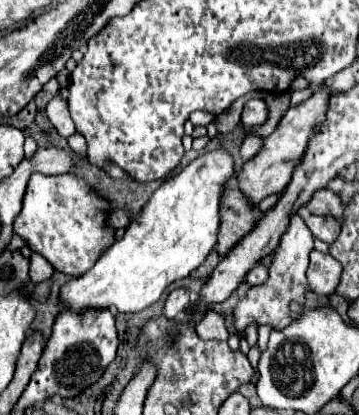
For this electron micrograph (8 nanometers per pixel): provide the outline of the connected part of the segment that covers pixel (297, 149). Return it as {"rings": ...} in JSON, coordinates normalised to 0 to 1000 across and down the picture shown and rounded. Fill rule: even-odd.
{"rings":[[[897,214],[897,219],[875,224],[841,253],[808,258],[791,272],[791,282],[780,287],[769,316],[735,335],[724,369],[713,378],[702,378],[696,388],[680,388],[657,431],[663,431],[669,460],[696,480],[696,489],[708,499],[719,499],[719,489],[735,475],[747,475],[758,465],[769,465],[769,470],[786,465],[791,451],[802,446],[802,431],[813,427],[819,402],[836,388],[836,373],[847,373],[847,354],[858,349],[858,335],[869,330],[869,306],[880,296],[891,296],[891,287],[903,282],[903,267],[908,267],[908,253],[914,253],[914,229],[919,229],[919,214]]]}

